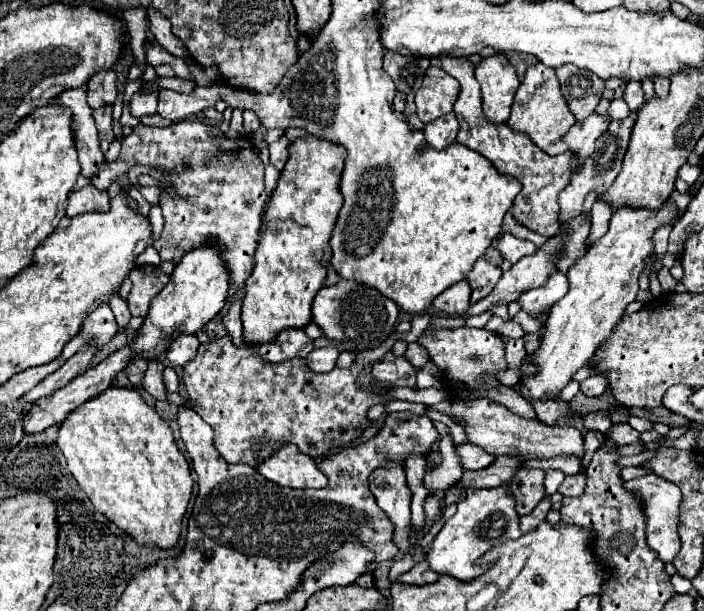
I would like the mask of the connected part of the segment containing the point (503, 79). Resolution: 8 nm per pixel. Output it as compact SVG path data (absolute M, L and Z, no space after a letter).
M495 53L483 59L475 69L475 77L481 83L483 111L487 119L493 123L507 121L513 97L519 87L517 73L509 59L503 53Z

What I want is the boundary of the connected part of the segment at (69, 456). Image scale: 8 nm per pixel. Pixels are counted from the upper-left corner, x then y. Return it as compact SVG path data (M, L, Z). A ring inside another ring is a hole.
M109 387L99 397L83 403L61 423L57 447L63 451L69 471L87 493L93 507L121 531L133 537L139 545L153 545L159 549L173 549L177 545L181 521L193 491L189 463L183 453L179 453L171 427L141 399L137 391Z

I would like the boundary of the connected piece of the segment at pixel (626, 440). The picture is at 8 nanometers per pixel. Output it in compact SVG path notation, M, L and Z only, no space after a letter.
M629 423L611 425L611 429L605 433L605 437L613 437L613 441L617 441L619 445L631 445L631 443L639 441L639 433Z

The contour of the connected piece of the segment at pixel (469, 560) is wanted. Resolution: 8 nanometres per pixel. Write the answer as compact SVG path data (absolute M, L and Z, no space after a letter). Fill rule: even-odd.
M509 487L497 489L467 489L467 497L457 503L457 513L445 521L433 547L427 555L427 561L433 571L449 573L461 581L471 581L483 573L477 567L477 559L483 557L493 545L499 545L507 539L519 539L523 533L519 529L519 515L515 511L515 499Z

